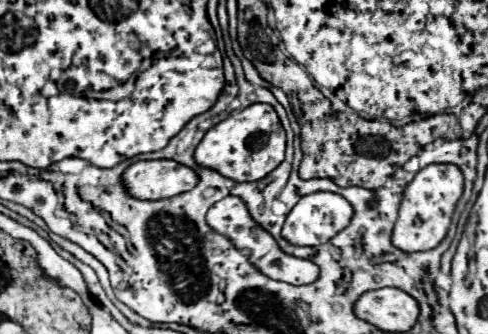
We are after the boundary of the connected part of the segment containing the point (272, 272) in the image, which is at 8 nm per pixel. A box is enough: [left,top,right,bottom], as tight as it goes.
[207,197,319,285]

